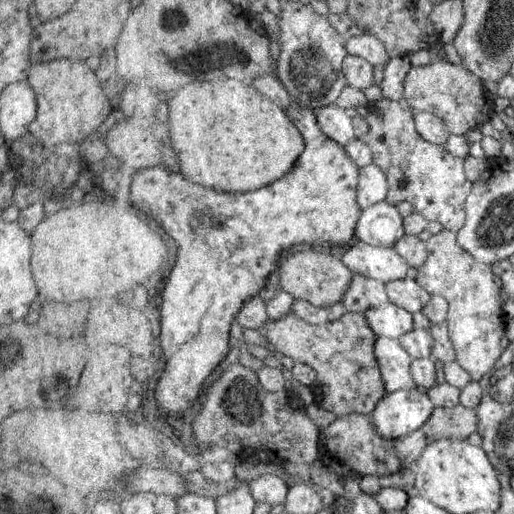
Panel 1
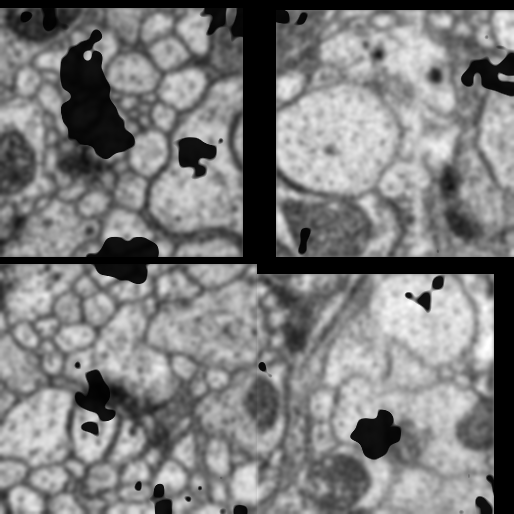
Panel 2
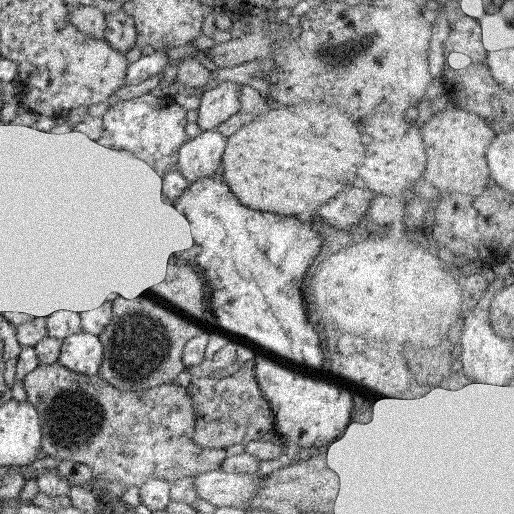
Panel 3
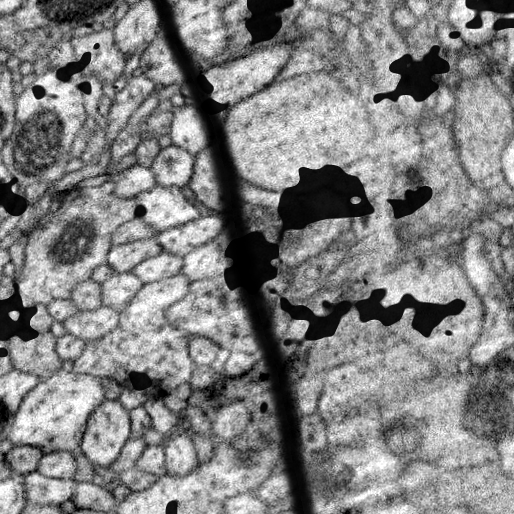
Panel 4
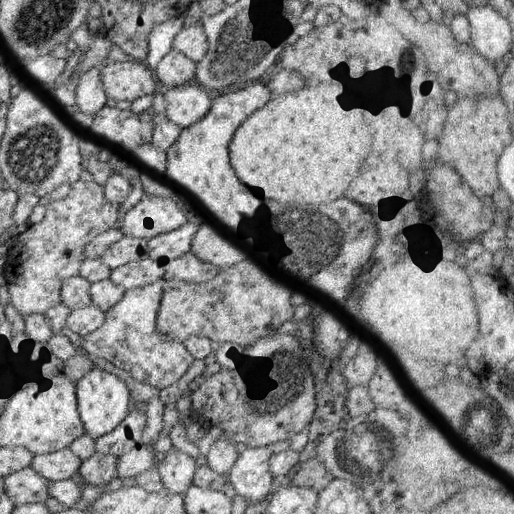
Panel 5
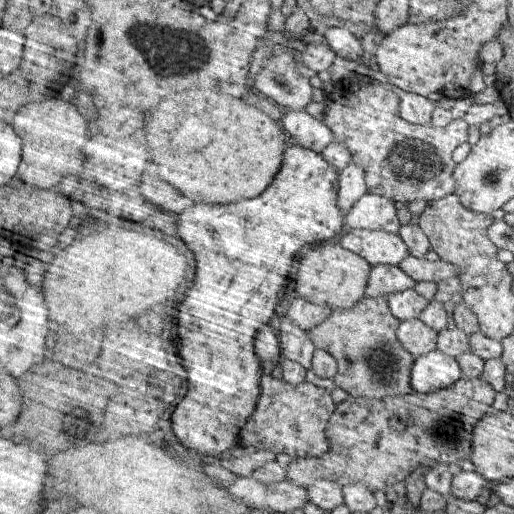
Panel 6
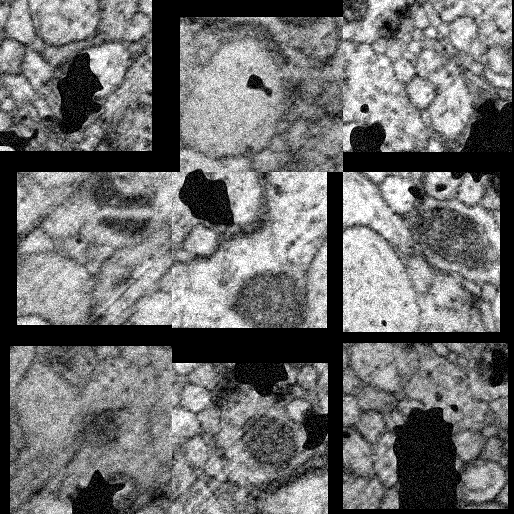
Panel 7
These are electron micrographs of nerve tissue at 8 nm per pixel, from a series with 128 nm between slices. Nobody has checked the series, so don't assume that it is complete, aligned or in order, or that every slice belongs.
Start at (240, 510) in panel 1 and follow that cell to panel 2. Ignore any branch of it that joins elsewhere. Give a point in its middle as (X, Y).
(247, 485)

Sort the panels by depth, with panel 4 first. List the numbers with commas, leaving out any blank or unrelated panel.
4, 2, 5, 7, 1, 6, 3

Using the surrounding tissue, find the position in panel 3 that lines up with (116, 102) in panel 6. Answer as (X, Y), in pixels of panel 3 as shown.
(394, 109)

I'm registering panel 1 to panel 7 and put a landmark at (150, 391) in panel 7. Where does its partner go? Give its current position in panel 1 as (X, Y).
(105, 346)

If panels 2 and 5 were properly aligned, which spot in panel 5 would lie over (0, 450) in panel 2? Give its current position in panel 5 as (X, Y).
(8, 434)

